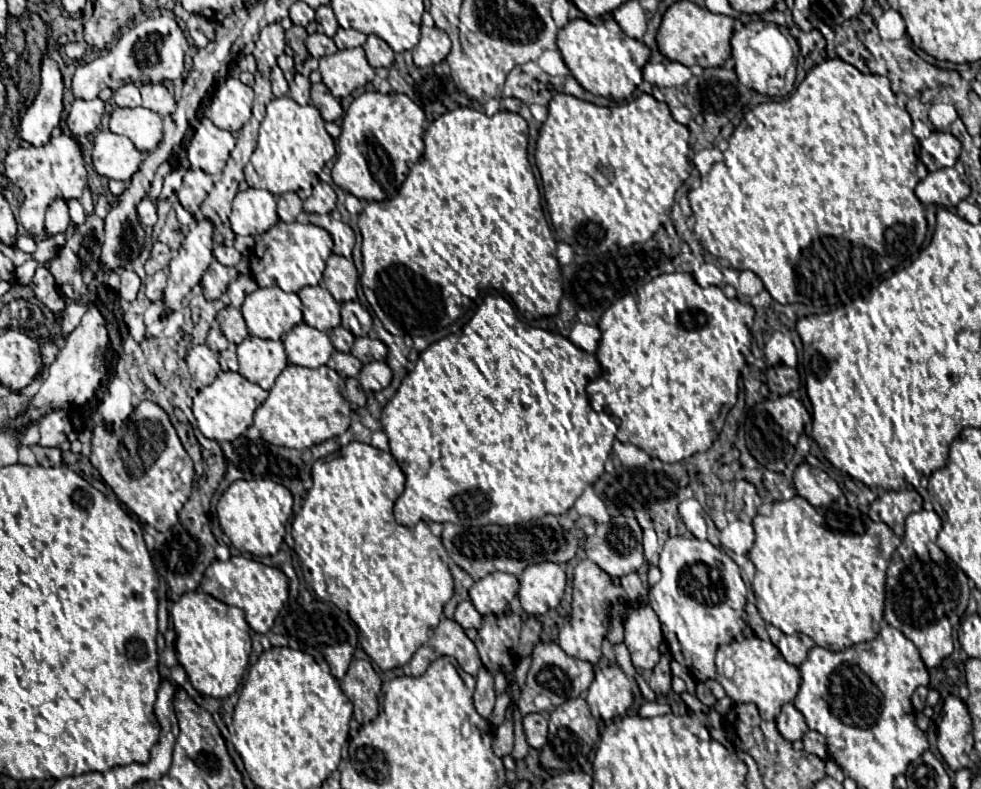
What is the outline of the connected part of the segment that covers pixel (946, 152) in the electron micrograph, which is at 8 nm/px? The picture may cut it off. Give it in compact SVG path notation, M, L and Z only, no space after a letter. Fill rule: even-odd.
M933 131L931 137L920 141L919 158L929 171L953 167L961 153L961 143L951 133Z

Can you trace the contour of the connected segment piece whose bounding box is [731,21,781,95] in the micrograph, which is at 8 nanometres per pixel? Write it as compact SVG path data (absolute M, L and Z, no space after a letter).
M757 21L757 23L743 25L739 31L733 33L731 47L733 47L733 59L735 59L735 73L739 81L749 89L755 89L763 95L781 95L777 87L769 87L771 69L773 69L771 63L761 53L751 49L747 43L763 27L765 23Z

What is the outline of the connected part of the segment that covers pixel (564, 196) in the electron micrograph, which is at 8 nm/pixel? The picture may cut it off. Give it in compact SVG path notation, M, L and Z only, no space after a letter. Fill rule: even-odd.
M557 93L553 95L553 99L549 101L548 105L548 117L547 121L543 123L541 131L539 131L539 139L537 139L537 151L535 151L535 159L537 159L537 167L539 167L539 173L541 173L541 179L543 179L543 191L547 191L547 209L549 215L551 215L551 223L553 223L553 229L557 233L557 237L571 245L573 251L577 255L589 255L589 253L599 253L599 251L607 251L611 249L611 245L617 245L617 247L629 247L629 245L635 245L635 243L643 243L643 241L649 241L657 229L661 227L661 217L668 217L671 211L671 205L673 205L673 197L675 197L675 191L689 179L691 171L693 171L693 165L689 161L689 129L681 123L677 123L671 113L669 113L669 107L665 103L659 103L655 97L643 93L641 97L633 99L631 103L624 103L623 105L615 105L615 107L606 107L593 105L593 103L587 103L587 101L581 101L573 95L565 95L565 93ZM633 173L651 173L651 185L647 185L647 189L643 185L639 185L633 177ZM657 173L673 173L673 183L679 183L679 185L671 185L671 179L657 179Z

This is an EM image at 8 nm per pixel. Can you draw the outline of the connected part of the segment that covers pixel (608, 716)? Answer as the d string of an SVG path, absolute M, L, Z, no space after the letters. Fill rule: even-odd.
M603 667L599 673L595 673L587 703L594 718L598 715L608 721L615 717L625 717L633 705L633 691L631 681L625 677L621 667Z

